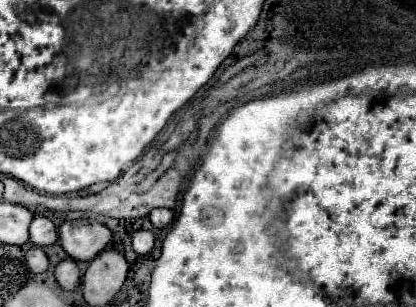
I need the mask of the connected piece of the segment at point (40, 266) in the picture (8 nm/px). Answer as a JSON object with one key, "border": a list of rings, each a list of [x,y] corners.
{"border":[[[39,246],[29,248],[29,250],[25,252],[25,260],[27,260],[29,270],[35,272],[35,274],[41,274],[41,272],[45,272],[45,270],[49,268],[49,260],[47,260],[45,252],[43,252]]]}

